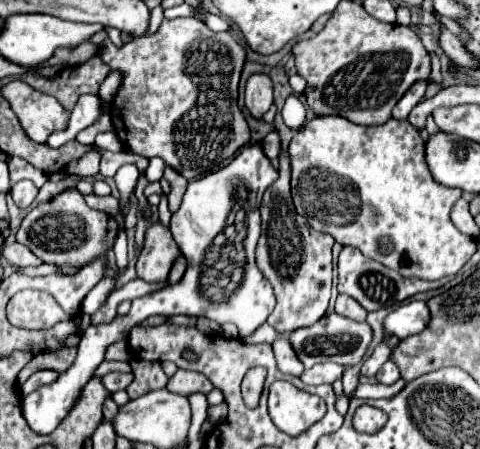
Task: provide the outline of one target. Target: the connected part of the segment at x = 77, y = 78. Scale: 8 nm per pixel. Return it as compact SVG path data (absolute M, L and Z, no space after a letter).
M90 59L84 65L64 67L56 79L44 79L36 75L22 75L18 79L32 85L36 91L54 95L66 111L74 107L80 95L84 93L98 93L100 81L108 75L110 67L102 59Z

